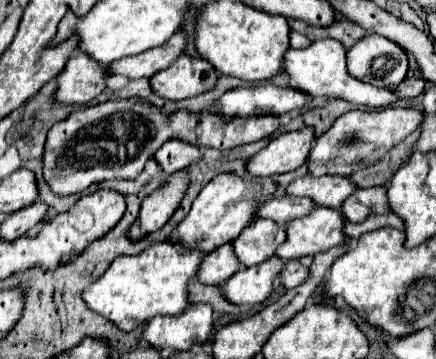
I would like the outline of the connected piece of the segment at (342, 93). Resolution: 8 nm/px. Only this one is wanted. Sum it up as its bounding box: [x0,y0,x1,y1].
[281,38,399,108]

